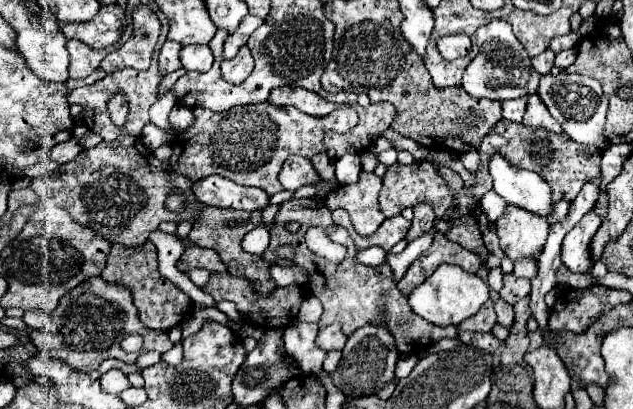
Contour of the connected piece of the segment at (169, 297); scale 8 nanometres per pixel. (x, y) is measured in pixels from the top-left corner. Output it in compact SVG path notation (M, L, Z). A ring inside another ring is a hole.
M149 240L143 246L135 246L135 248L125 248L121 244L113 244L111 252L107 256L107 266L101 276L105 282L123 284L129 290L133 290L133 304L139 310L141 322L151 330L169 332L183 320L185 312L189 310L189 298L177 286L173 286L167 278L163 278L159 274L157 248Z

